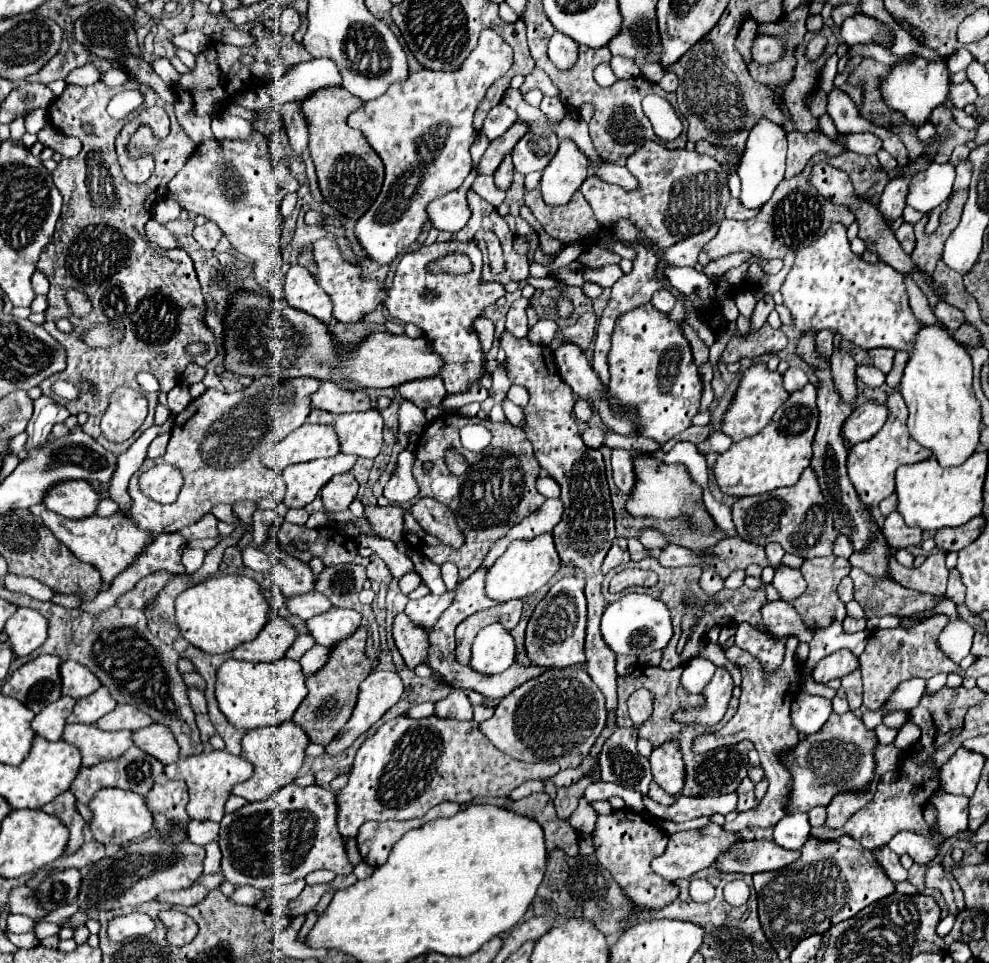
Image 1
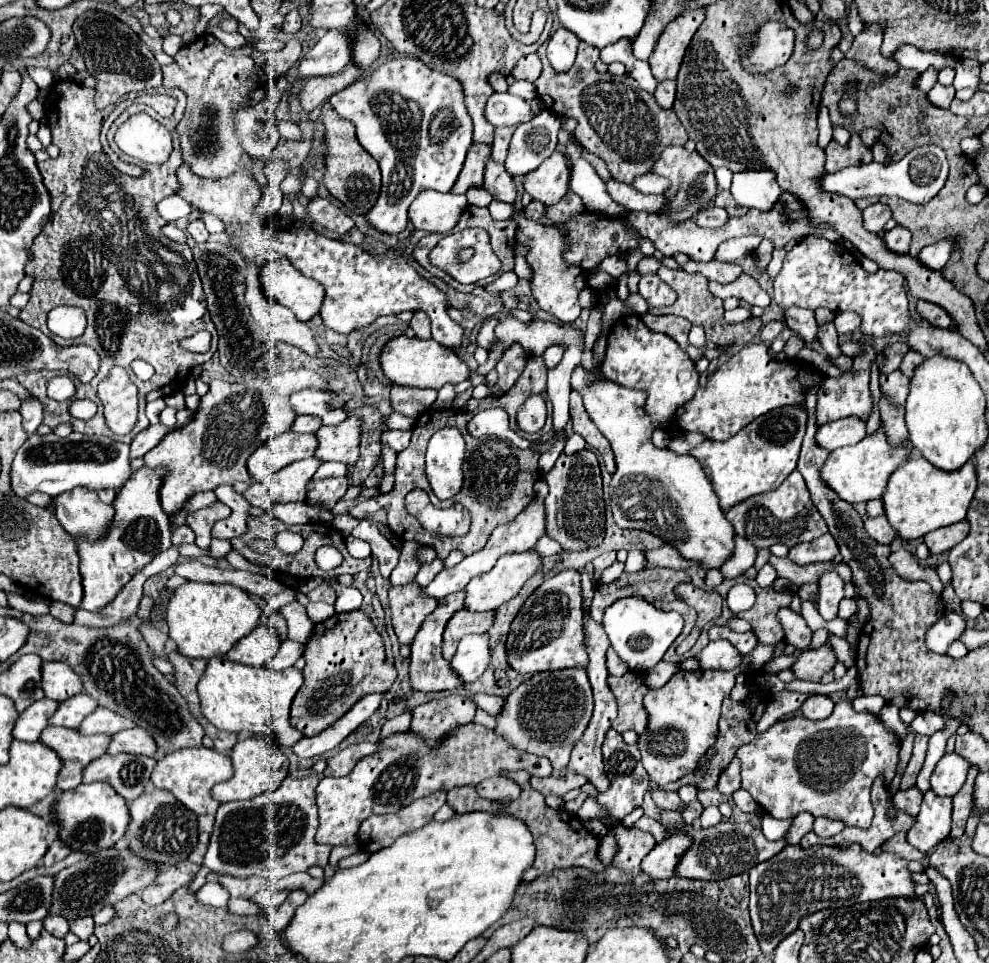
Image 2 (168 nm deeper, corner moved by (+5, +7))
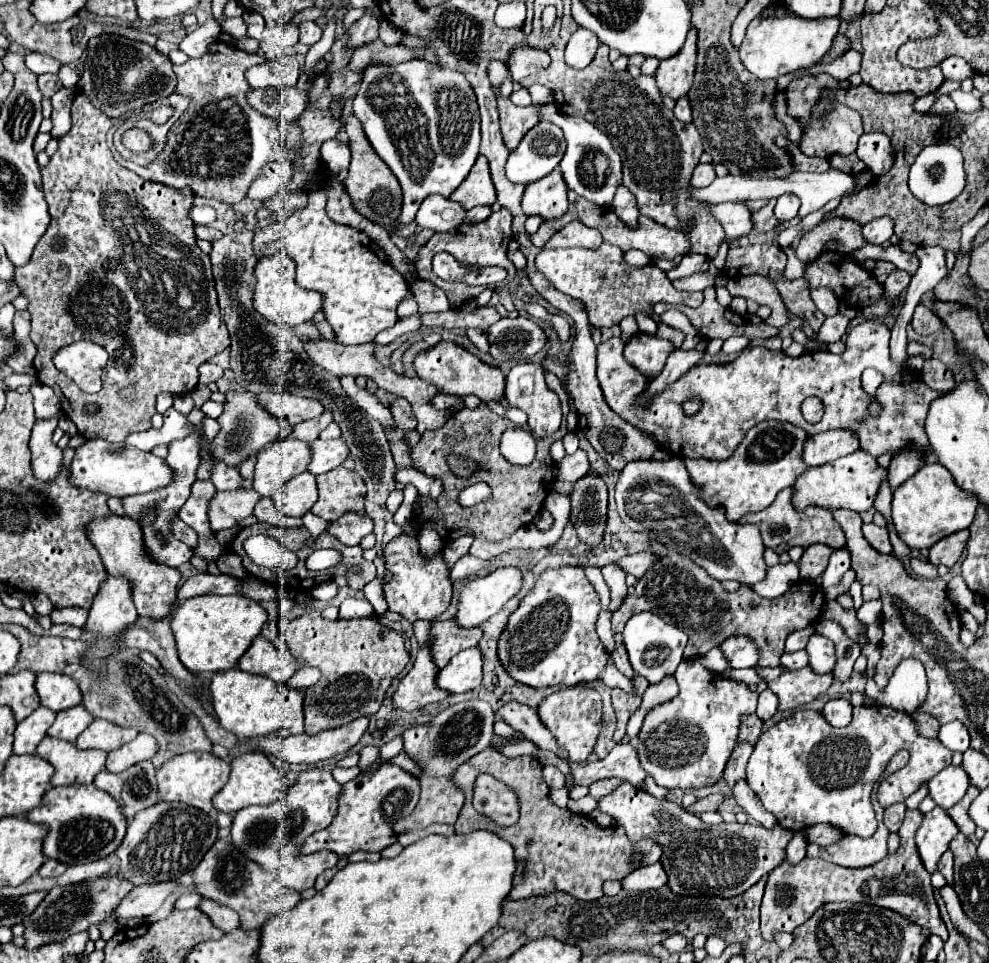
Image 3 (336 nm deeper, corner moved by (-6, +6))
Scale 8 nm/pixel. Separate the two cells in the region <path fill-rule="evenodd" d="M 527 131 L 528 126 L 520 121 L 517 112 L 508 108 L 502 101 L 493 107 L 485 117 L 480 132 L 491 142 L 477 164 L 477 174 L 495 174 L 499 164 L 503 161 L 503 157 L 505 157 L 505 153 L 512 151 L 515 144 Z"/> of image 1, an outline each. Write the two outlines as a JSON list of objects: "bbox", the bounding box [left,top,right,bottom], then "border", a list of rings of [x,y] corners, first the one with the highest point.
[{"bbox":[480,101,520,141],"border":[[[502,101],[493,107],[485,117],[480,134],[490,141],[499,138],[503,133],[512,128],[513,124],[520,121],[517,112],[508,108]]]},{"bbox":[477,121,528,175],"border":[[[518,121],[513,124],[512,128],[509,128],[507,132],[499,136],[499,138],[492,140],[486,148],[479,164],[477,164],[478,175],[493,175],[499,164],[503,161],[505,153],[512,151],[515,144],[519,142],[524,134],[528,131],[528,126],[522,121]]]}]

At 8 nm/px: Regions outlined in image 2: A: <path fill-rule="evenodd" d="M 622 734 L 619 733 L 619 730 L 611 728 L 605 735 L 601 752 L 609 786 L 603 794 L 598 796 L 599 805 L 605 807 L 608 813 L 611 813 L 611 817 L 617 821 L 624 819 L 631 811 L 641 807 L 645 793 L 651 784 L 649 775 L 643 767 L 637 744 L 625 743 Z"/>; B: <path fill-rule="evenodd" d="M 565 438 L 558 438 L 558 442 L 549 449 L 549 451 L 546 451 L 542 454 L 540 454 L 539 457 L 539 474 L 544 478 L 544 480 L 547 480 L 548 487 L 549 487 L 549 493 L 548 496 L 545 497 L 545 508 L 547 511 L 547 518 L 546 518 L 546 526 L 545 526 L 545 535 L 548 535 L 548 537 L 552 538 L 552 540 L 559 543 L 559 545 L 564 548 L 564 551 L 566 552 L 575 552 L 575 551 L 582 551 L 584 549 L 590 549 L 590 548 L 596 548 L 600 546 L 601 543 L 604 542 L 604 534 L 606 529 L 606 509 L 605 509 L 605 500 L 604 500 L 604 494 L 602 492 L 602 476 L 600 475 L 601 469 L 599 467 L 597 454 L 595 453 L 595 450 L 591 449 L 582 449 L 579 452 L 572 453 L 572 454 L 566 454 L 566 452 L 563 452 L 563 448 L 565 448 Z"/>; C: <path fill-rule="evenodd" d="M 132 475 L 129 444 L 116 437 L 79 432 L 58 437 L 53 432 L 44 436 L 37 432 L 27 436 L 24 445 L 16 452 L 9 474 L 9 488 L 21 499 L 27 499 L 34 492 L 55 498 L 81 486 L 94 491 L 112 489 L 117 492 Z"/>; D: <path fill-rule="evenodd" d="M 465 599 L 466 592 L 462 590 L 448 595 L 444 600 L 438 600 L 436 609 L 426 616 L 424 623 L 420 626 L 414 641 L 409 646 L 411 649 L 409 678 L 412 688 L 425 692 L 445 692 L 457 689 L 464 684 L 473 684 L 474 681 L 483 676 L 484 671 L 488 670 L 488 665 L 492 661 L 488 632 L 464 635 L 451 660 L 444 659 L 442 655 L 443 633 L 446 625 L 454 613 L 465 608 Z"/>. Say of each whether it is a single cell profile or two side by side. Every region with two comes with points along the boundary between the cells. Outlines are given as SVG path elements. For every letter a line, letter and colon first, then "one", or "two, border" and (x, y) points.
A: one
B: two, border (562, 452), (557, 456), (547, 473), (542, 476)
C: one
D: two, border (449, 660), (448, 663), (451, 668), (464, 683)

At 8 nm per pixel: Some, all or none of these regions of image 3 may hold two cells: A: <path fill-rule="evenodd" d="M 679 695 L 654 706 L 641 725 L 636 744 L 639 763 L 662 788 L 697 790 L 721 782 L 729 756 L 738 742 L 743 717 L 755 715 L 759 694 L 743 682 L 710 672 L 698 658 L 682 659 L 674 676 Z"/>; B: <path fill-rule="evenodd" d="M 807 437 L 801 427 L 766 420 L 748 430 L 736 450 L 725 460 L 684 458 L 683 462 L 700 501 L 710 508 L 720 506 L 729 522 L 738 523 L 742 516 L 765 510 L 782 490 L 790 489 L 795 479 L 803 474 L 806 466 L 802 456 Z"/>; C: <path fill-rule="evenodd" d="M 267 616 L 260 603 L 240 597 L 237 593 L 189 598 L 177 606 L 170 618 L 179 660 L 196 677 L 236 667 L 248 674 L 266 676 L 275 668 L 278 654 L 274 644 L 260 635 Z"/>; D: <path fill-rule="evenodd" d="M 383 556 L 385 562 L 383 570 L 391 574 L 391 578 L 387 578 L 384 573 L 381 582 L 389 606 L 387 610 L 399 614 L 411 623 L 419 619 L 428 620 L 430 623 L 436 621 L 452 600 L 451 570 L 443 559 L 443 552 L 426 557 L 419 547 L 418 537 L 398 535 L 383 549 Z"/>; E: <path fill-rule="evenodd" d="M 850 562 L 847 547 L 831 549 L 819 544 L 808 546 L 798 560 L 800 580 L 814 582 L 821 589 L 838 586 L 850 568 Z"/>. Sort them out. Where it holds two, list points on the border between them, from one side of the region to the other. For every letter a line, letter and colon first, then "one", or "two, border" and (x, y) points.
A: one
B: one
C: two, border (259, 635), (253, 639), (240, 656), (236, 666)
D: one
E: two, border (832, 549), (826, 567), (814, 581)

